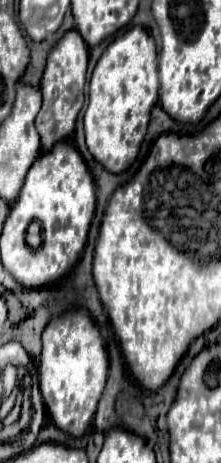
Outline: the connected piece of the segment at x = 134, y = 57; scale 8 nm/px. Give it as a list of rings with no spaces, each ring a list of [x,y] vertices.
[[[134,26],[116,38],[100,56],[88,88],[88,108],[84,112],[84,130],[86,130],[86,146],[96,162],[100,162],[108,172],[120,174],[132,166],[138,156],[140,144],[148,130],[150,110],[158,102],[158,54],[156,44],[150,32],[142,26]]]

